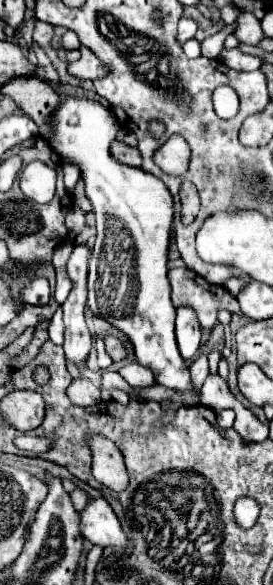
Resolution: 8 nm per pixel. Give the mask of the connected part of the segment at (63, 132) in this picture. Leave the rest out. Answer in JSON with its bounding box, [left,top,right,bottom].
[48,99,192,391]

